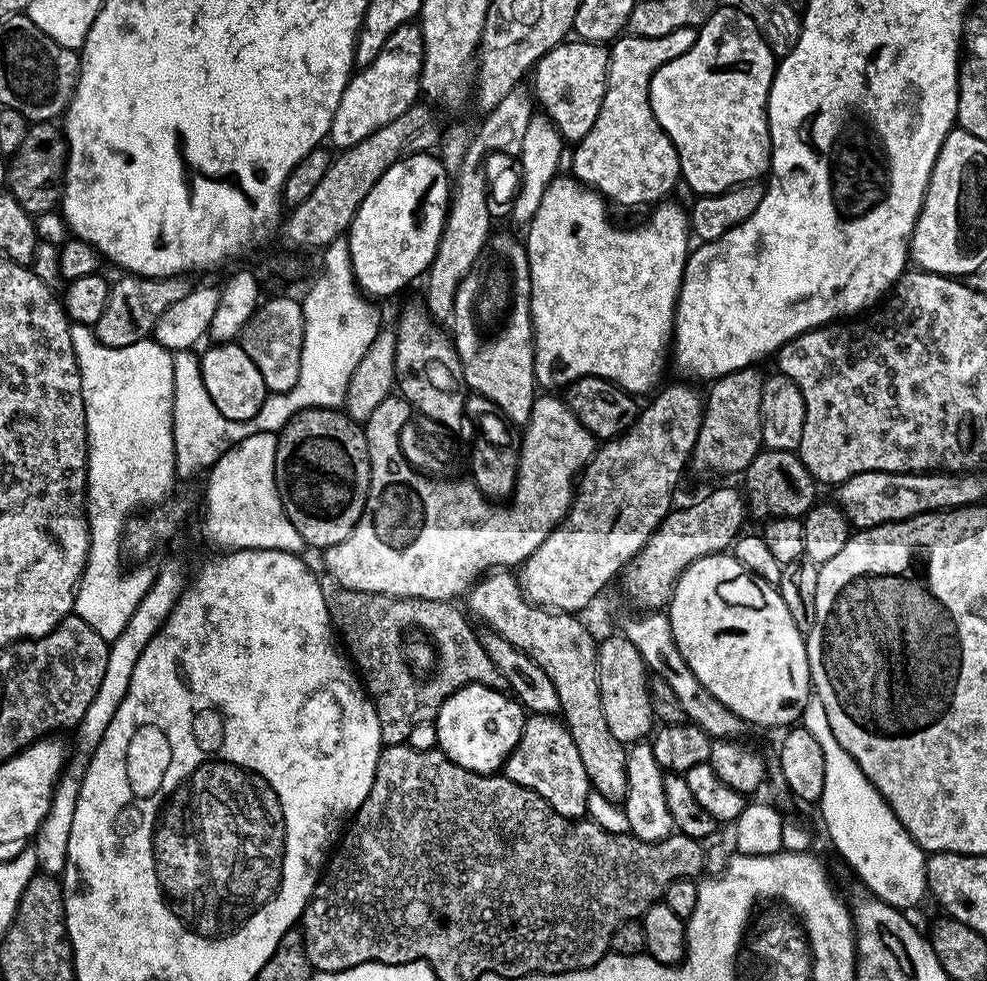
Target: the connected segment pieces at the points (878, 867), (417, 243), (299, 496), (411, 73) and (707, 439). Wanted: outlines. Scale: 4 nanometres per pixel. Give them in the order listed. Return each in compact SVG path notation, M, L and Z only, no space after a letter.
M809 699L804 707L802 726L814 734L818 746L822 746L822 758L826 758L826 786L818 801L824 828L836 847L836 852L852 867L852 872L865 884L867 891L891 908L909 910L928 892L926 853L914 842L914 838L898 822L894 810L882 798L882 794L862 774L858 762L838 746L830 722L826 722L826 710L822 702Z
M431 151L419 152L413 156L403 156L362 198L362 206L358 206L358 214L354 214L352 224L346 233L350 246L350 262L352 273L356 279L357 289L369 297L392 296L400 292L411 280L419 281L425 275L438 250L438 242L442 238L444 224L448 221L450 209L450 172L444 161Z
M308 408L299 412L278 434L274 474L286 518L294 522L294 530L302 534L309 549L323 550L346 542L350 530L354 530L358 518L362 518L370 486L370 454L363 427L344 410Z
M409 22L390 34L386 46L378 54L378 58L374 58L374 62L370 62L370 66L359 69L349 79L346 90L338 102L338 110L334 110L332 125L327 134L327 139L332 140L331 147L336 150L353 148L358 142L362 142L362 138L370 138L370 134L374 134L374 130L394 122L394 118L398 118L407 108L413 107L417 103L416 96L421 95L420 67L422 65L424 65L424 39L419 27L415 23Z
M759 367L739 368L711 381L712 388L706 392L704 417L700 433L690 457L691 471L713 472L716 476L728 476L731 472L743 473L753 458L762 451L762 390L765 377L760 376Z

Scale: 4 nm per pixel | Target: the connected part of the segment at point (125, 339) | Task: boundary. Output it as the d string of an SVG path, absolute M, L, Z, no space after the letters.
M124 274L121 277L121 280L111 281L112 289L110 298L106 300L106 310L102 310L102 318L98 318L94 325L98 342L115 348L134 346L134 342L149 339L158 318L162 318L162 314L170 306L174 306L174 302L186 298L186 294L190 294L194 287L187 275L150 278Z

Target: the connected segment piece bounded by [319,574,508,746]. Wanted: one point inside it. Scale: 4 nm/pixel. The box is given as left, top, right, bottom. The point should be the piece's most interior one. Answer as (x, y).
(372, 625)

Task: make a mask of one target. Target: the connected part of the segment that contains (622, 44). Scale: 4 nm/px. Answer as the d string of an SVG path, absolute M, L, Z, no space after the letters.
M683 28L662 34L662 38L642 38L624 34L608 53L608 85L590 134L575 145L571 175L596 189L616 204L655 205L663 201L681 183L678 150L656 120L648 101L650 82L666 62L686 54L694 46L697 29Z

